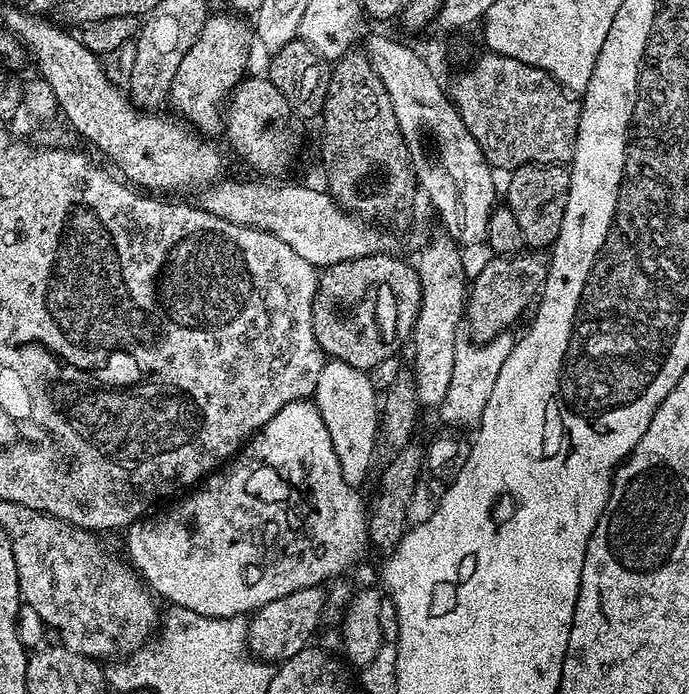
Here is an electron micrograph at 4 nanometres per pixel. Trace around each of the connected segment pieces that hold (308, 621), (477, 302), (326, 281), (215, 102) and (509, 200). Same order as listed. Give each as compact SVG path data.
M316 585L294 591L293 594L283 595L280 599L268 602L266 606L256 609L251 613L252 620L246 624L247 647L253 648L255 655L261 661L276 660L282 662L309 645L312 634L319 629L326 591Z
M519 254L493 255L491 259L485 262L484 269L476 277L471 277L467 289L466 326L468 322L471 339L476 342L487 342L507 333L511 324L527 310L528 303L530 308L542 291L534 282L522 282L522 258Z
M384 254L338 262L319 273L312 325L325 357L365 370L381 367L376 361L376 272L384 272Z
M236 14L228 16L209 15L206 26L202 26L202 34L186 50L186 58L182 58L182 66L178 66L178 74L172 79L170 104L173 104L175 115L183 118L201 134L221 131L222 109L229 99L234 82L245 79L248 68L248 43L253 43L254 32L247 19Z
M528 165L511 171L505 203L521 227L525 247L544 250L555 244L569 196L569 174L570 170L564 166Z

